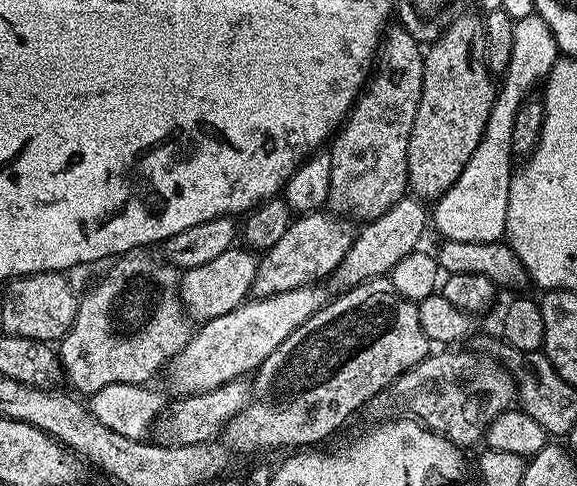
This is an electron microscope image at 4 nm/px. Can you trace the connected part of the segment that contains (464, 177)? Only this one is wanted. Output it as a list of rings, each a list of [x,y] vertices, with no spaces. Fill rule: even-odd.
[[[521,43],[511,45],[511,61],[507,65],[503,78],[496,88],[491,113],[487,117],[487,129],[471,153],[471,161],[459,173],[455,185],[436,200],[431,211],[431,227],[441,234],[442,240],[451,242],[495,242],[505,233],[507,225],[507,197],[515,170],[515,156],[511,145],[511,133],[515,129],[515,113],[519,105],[530,98],[533,91],[542,86],[549,78],[551,69],[557,64],[559,55],[556,50],[521,51]]]

